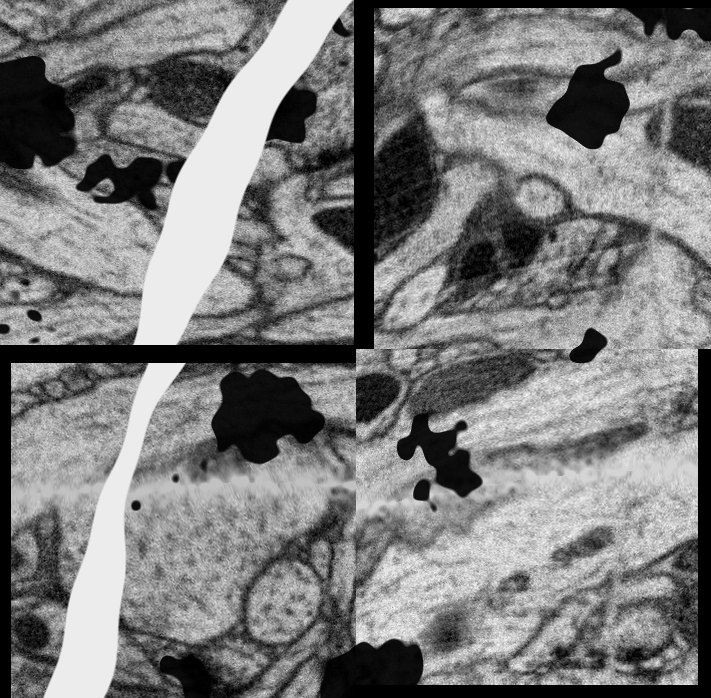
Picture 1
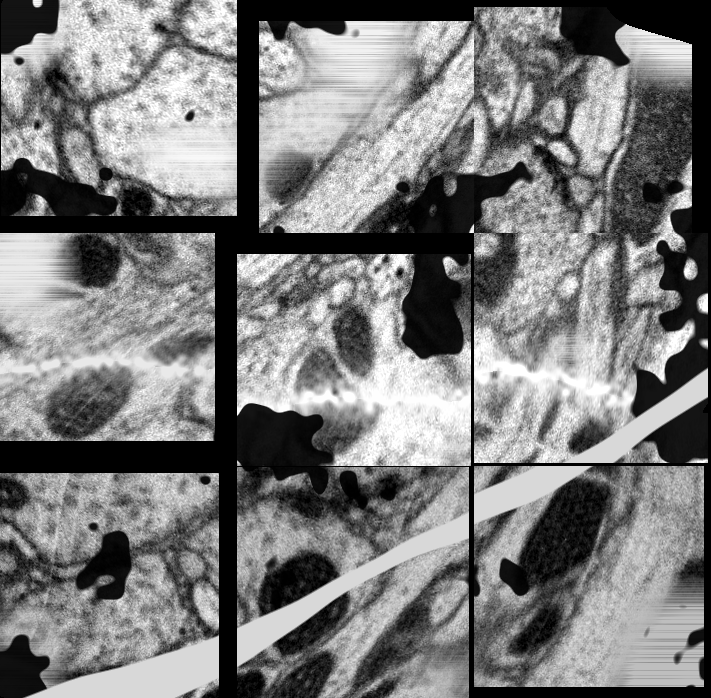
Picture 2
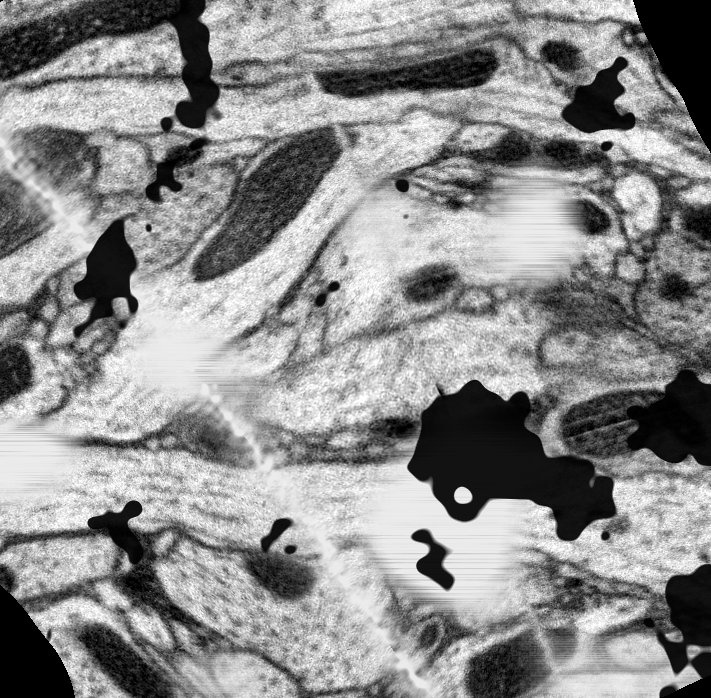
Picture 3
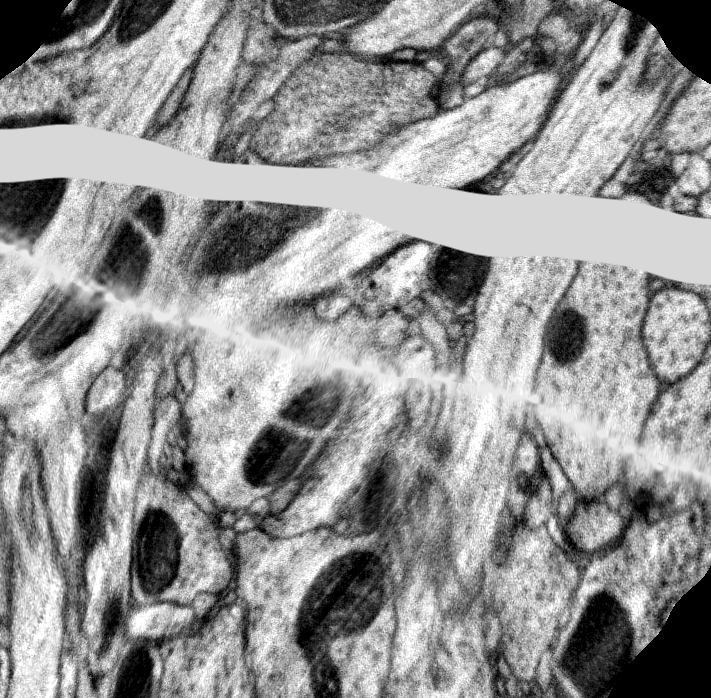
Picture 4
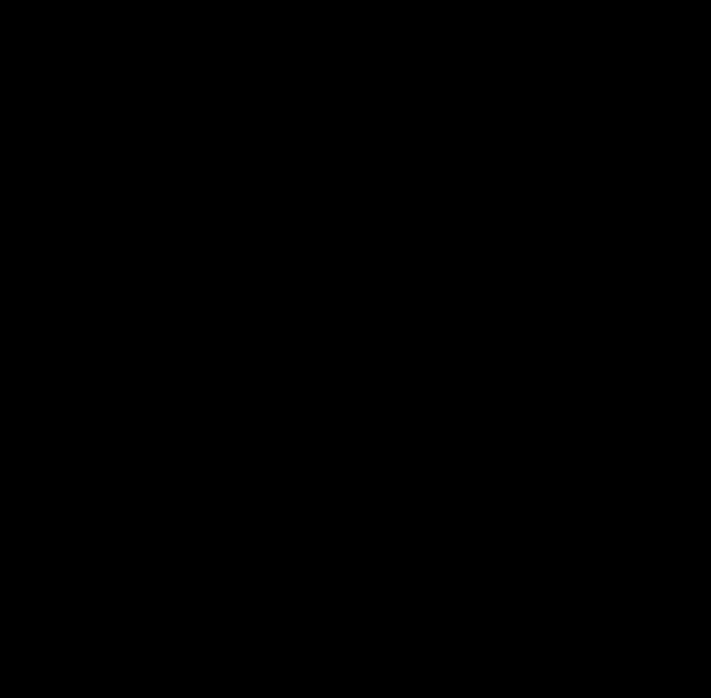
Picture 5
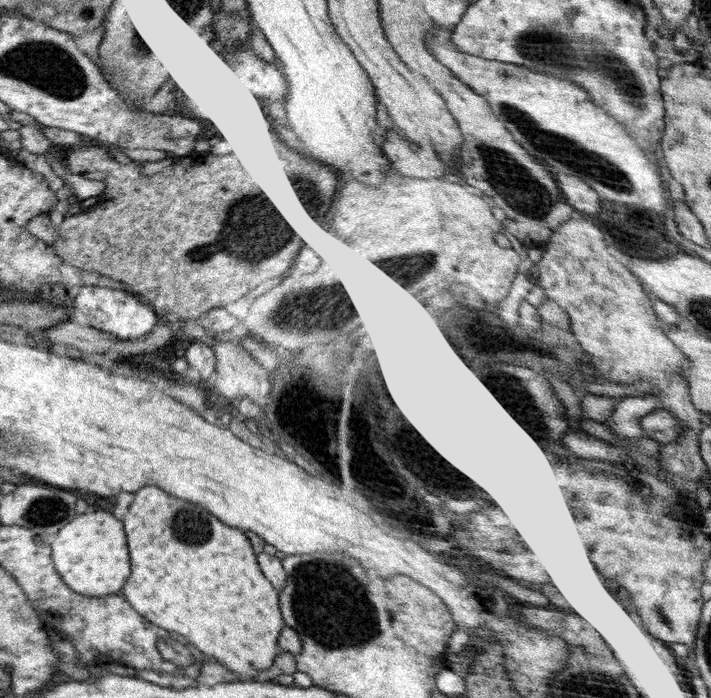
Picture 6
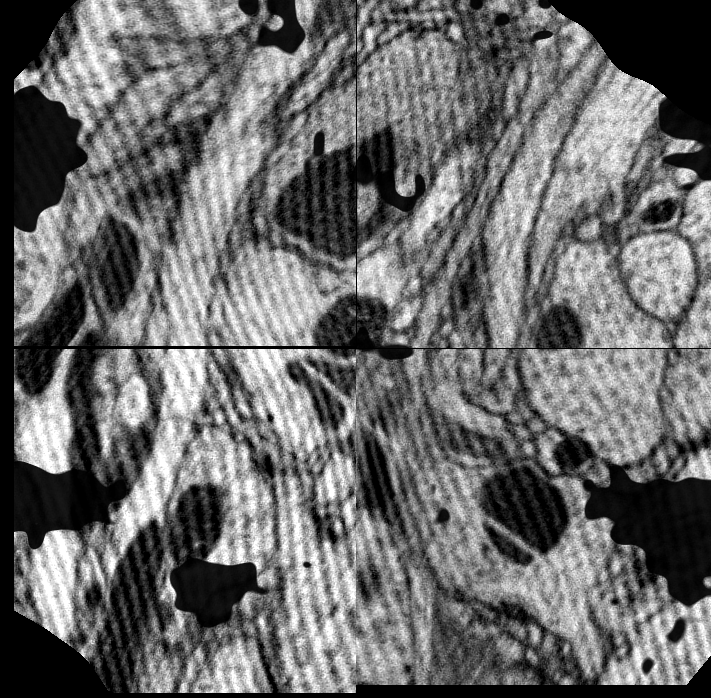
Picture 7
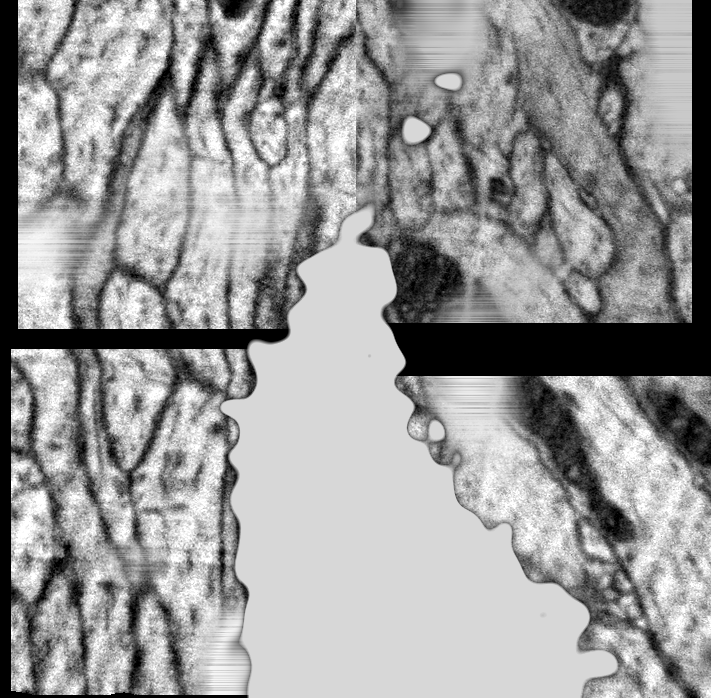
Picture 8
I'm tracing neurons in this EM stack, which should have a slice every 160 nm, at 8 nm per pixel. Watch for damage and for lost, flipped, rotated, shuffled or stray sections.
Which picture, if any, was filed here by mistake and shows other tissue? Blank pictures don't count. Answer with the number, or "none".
8

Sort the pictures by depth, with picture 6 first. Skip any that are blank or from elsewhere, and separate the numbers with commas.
6, 7, 2, 4, 3, 1

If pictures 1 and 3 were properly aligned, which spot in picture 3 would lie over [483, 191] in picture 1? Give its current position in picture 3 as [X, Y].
[532, 117]

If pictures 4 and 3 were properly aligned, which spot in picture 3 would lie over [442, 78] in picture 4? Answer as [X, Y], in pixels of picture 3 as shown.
[63, 326]

